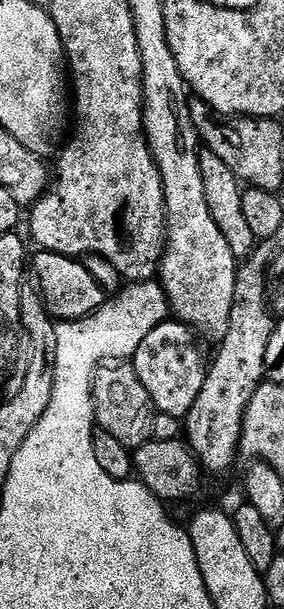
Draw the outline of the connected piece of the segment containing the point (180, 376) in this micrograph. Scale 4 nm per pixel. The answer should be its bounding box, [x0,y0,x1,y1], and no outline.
[130,320,208,420]

